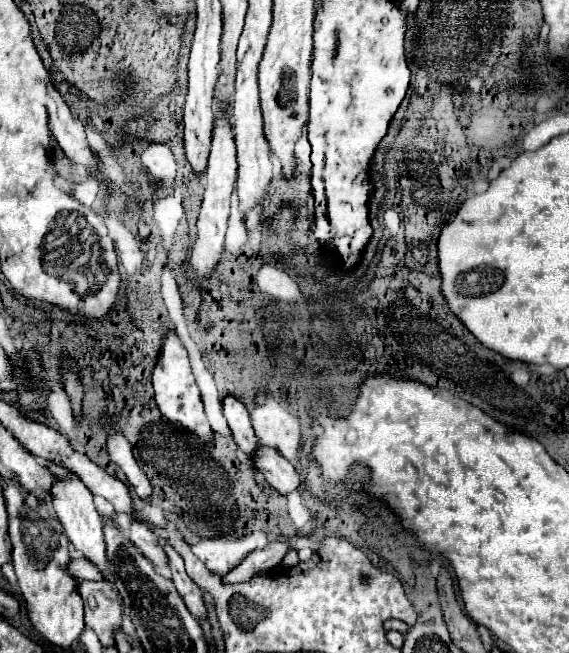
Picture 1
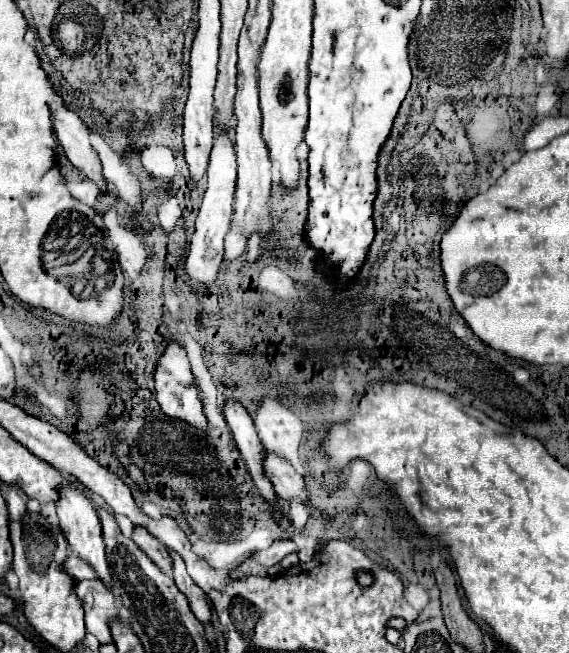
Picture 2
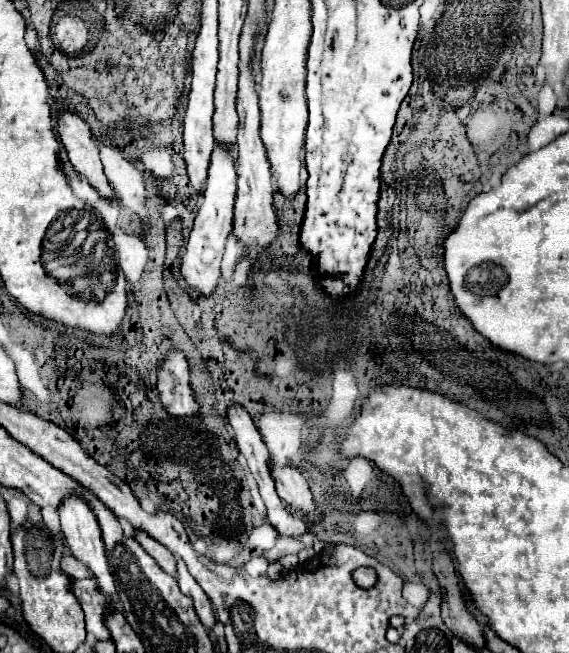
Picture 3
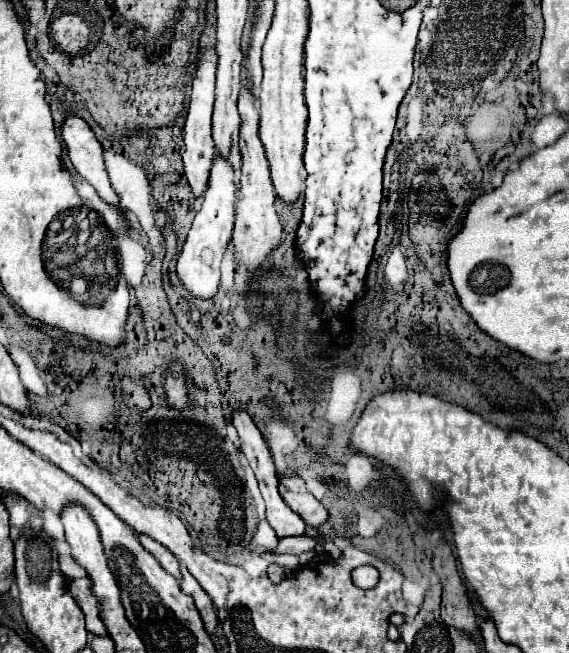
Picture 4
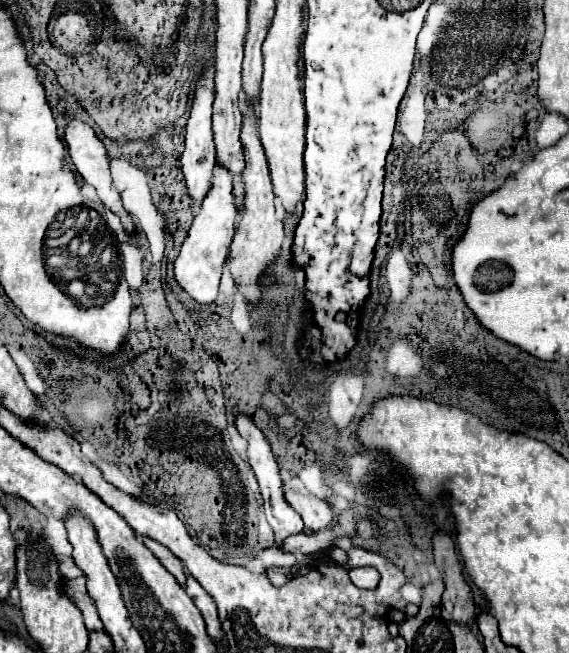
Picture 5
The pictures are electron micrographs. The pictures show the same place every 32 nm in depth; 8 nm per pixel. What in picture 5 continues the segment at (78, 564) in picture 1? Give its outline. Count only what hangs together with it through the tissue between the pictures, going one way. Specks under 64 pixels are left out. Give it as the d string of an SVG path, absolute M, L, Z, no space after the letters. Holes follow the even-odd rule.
M56 556L56 562L58 562L58 570L60 570L60 574L64 578L78 578L78 576L82 576L82 570L74 564L72 558L68 558L68 556Z

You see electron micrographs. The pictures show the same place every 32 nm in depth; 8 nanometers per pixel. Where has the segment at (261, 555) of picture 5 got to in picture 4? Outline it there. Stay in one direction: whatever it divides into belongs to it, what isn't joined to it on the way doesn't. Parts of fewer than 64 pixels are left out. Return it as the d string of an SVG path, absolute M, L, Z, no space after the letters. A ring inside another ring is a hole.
M272 554L270 556L270 564L278 564L278 566L284 566L284 568L296 568L298 566L298 556L292 556L292 554Z

